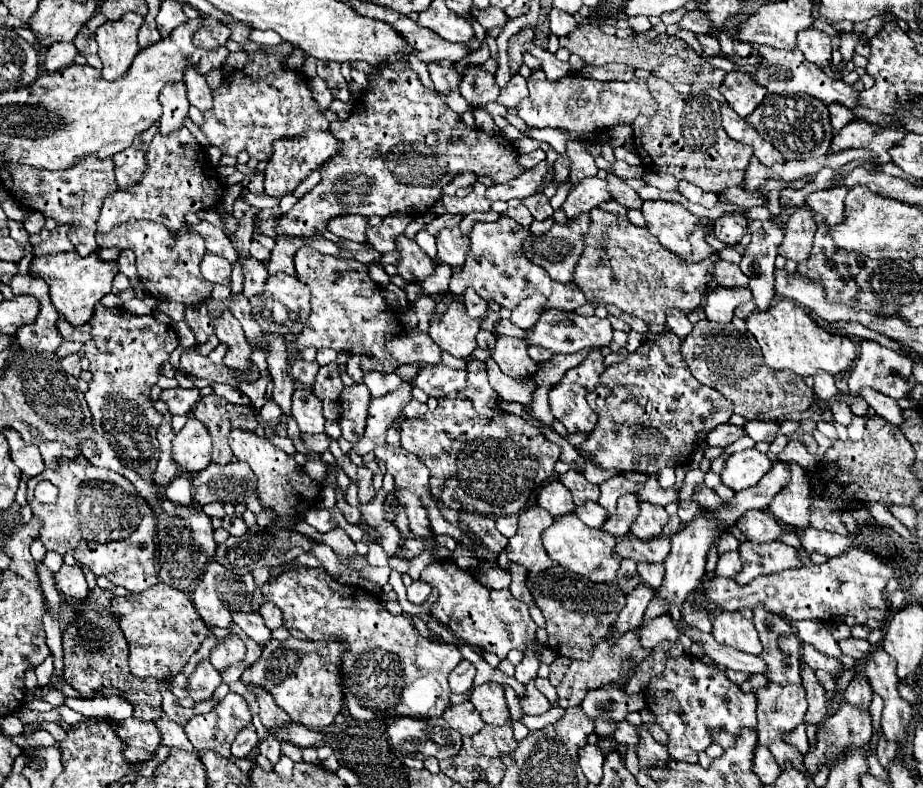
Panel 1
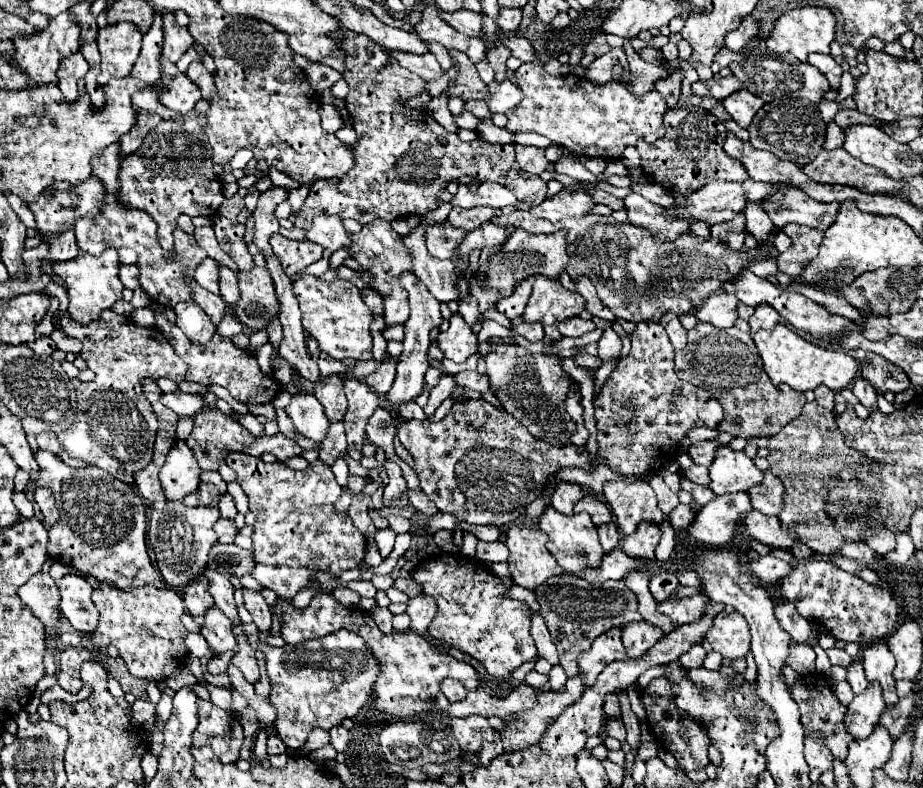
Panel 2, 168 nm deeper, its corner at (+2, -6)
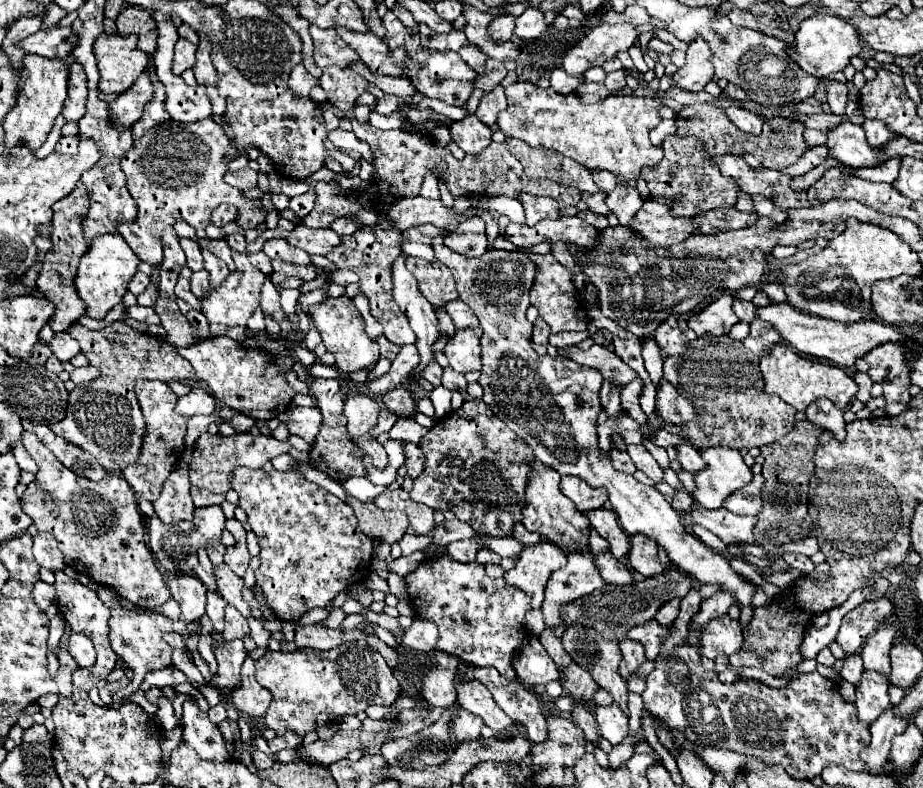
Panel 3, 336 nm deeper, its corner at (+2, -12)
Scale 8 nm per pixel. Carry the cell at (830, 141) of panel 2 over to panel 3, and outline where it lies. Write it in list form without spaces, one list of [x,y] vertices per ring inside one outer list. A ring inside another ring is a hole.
[[[817,145],[817,147],[809,149],[809,151],[805,151],[805,153],[799,157],[799,161],[797,161],[795,165],[783,169],[783,173],[795,175],[795,177],[797,177],[797,175],[803,175],[803,173],[807,173],[809,169],[821,165],[827,157],[829,157],[829,149],[827,149],[825,145]]]

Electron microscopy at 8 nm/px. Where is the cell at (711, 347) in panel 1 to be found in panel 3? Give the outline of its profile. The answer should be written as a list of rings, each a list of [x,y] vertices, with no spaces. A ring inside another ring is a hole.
[[[727,335],[697,337],[689,343],[683,355],[665,359],[663,377],[675,385],[683,397],[691,399],[699,413],[703,413],[699,423],[681,425],[683,437],[687,437],[697,449],[763,447],[785,437],[795,425],[795,407],[763,391],[759,357],[747,351],[741,341]]]

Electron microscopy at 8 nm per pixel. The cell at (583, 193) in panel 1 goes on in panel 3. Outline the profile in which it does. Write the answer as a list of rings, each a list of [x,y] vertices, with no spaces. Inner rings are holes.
[[[521,193],[519,201],[525,207],[525,219],[527,219],[525,223],[529,227],[533,227],[535,223],[539,223],[541,219],[559,219],[561,217],[559,205],[551,197],[533,197],[533,195]]]

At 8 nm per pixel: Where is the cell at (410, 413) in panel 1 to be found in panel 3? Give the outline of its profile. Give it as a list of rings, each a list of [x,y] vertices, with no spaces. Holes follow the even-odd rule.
[[[397,387],[395,391],[389,391],[381,399],[389,411],[393,411],[397,417],[413,417],[415,401],[411,399],[411,393],[405,387]]]

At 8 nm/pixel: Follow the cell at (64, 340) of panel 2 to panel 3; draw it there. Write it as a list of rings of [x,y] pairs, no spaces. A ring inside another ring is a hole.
[[[55,333],[51,339],[51,350],[61,362],[71,361],[81,351],[79,343],[67,333]]]

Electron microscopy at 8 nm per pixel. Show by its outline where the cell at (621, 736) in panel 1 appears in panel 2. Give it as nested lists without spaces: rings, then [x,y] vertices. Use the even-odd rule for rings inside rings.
[[[605,717],[605,719],[603,719],[603,725],[605,725],[607,735],[615,737],[615,739],[619,739],[623,743],[625,741],[625,725],[623,725],[621,717]]]

